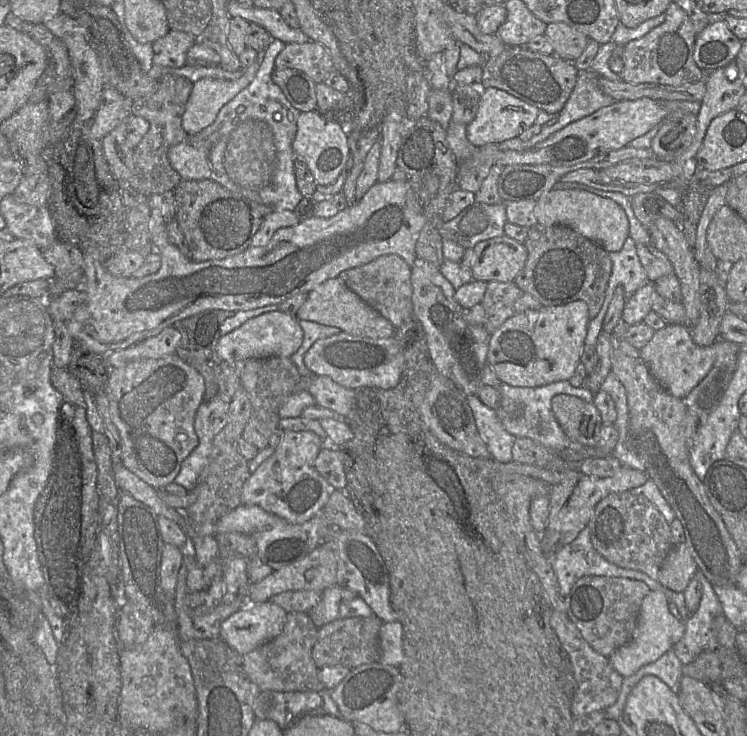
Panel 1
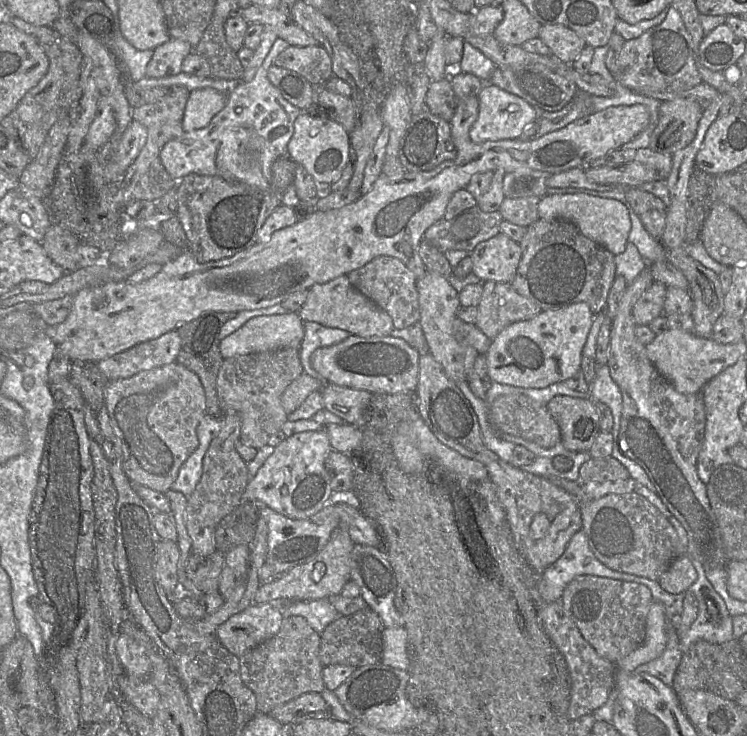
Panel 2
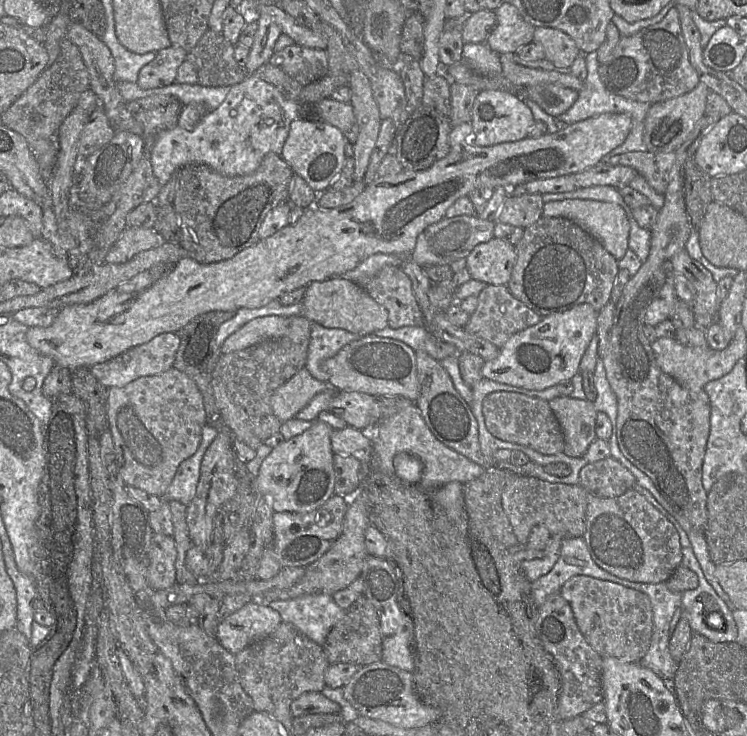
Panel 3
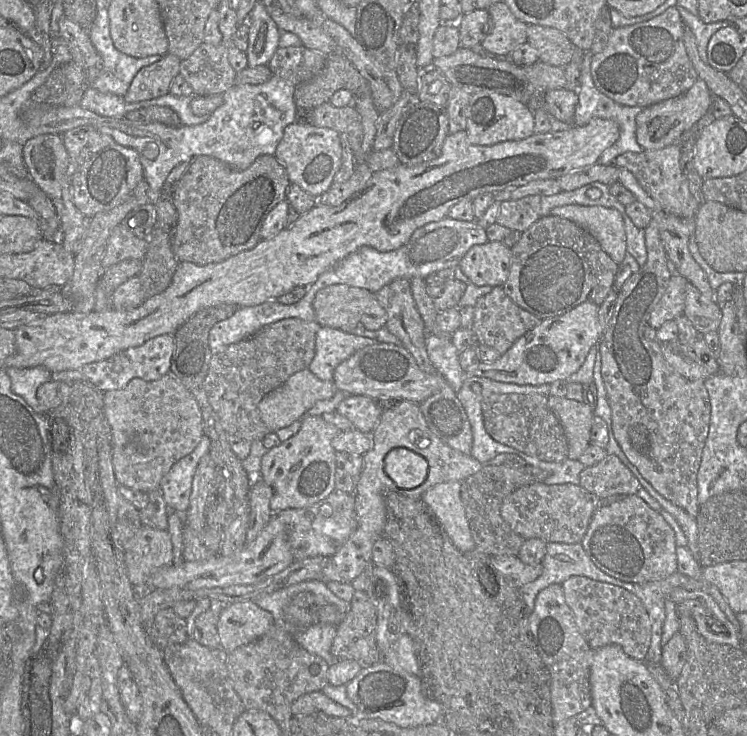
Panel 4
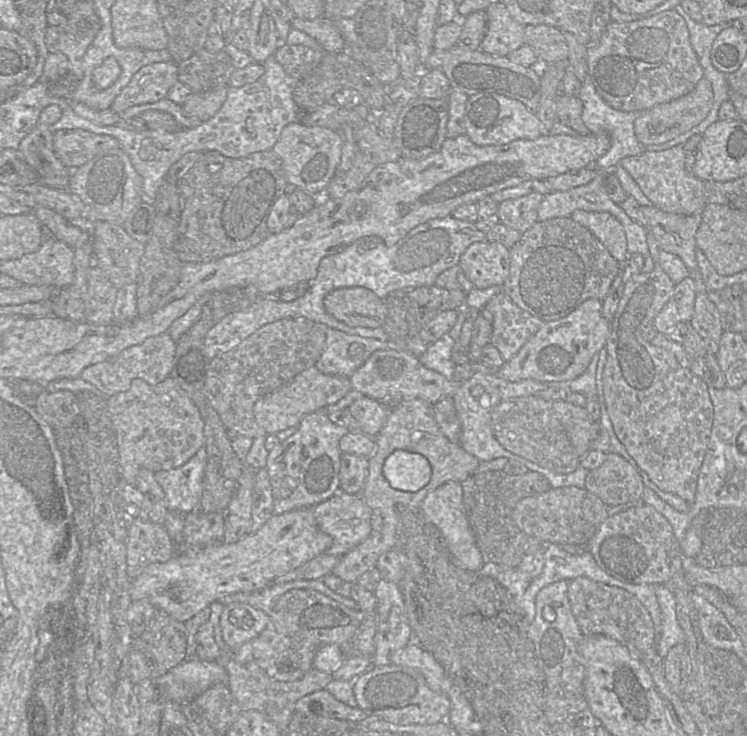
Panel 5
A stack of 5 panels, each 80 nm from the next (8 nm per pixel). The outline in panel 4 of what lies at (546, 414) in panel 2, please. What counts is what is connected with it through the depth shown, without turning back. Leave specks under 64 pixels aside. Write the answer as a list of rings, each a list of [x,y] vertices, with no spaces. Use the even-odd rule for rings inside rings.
[[[493,394],[482,400],[484,426],[497,442],[546,462],[568,458],[568,443],[557,416],[549,408],[548,396],[541,394]]]

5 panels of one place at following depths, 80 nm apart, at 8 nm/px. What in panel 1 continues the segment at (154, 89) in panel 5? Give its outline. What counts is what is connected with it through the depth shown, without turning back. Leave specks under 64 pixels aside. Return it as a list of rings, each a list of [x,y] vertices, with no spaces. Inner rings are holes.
[[[169,30],[168,33],[152,43],[153,65],[180,68],[186,65],[188,50],[197,42],[193,35]]]

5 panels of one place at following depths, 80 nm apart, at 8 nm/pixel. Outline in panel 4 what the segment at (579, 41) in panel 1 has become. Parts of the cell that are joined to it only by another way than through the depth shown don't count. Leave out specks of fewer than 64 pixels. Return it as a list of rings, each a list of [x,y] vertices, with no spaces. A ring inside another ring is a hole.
[[[528,25],[527,42],[538,51],[539,61],[565,67],[575,59],[576,47],[560,30],[540,25]]]

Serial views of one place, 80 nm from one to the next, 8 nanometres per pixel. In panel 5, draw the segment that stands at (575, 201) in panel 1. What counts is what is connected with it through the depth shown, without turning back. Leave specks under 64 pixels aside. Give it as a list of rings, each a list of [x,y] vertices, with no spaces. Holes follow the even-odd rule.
[[[576,210],[572,220],[586,227],[609,251],[617,262],[627,258],[627,239],[621,223],[608,212]]]

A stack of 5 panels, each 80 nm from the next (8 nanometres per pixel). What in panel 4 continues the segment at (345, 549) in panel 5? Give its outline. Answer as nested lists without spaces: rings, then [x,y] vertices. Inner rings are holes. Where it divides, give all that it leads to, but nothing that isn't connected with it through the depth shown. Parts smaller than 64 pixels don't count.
[[[338,490],[311,506],[286,509],[274,515],[282,519],[288,526],[288,543],[295,561],[316,556],[331,557],[357,528],[355,497],[353,494]]]

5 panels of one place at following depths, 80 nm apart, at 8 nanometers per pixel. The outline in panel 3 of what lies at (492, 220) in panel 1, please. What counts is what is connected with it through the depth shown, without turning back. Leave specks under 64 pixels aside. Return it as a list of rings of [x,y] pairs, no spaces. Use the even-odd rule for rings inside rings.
[[[478,214],[460,215],[443,218],[429,225],[417,237],[416,246],[408,258],[421,267],[429,265],[450,265],[452,262],[466,258],[478,244],[494,238],[496,222],[481,219]]]

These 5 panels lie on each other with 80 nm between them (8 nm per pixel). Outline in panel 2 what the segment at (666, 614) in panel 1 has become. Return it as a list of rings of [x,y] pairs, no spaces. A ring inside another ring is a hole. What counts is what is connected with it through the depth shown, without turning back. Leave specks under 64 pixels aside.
[[[654,600],[647,615],[646,637],[643,644],[614,663],[616,668],[633,672],[640,665],[658,658],[667,645],[667,624],[664,605]]]

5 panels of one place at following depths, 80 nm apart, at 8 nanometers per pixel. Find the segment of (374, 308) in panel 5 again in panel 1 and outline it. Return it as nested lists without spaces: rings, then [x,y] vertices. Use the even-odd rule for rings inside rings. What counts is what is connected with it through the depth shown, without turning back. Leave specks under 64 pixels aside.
[[[340,277],[328,279],[309,291],[296,317],[298,320],[338,327],[343,332],[361,337],[387,338],[393,336],[396,330],[388,319],[350,290]]]

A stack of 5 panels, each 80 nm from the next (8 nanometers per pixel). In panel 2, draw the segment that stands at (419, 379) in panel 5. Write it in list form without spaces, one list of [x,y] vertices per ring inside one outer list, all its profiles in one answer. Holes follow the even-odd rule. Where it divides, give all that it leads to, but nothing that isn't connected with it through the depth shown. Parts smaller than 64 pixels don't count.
[[[349,335],[342,342],[316,349],[310,363],[324,383],[374,393],[413,393],[418,385],[419,352],[405,340],[393,336],[359,337]]]

